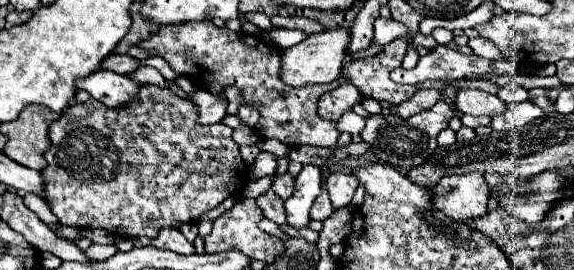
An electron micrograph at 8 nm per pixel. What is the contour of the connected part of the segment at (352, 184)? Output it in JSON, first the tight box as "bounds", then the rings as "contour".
{"bounds":[325,171,359,209],"contour":[[[337,171],[337,173],[331,173],[327,177],[325,185],[327,185],[327,193],[331,197],[333,207],[341,209],[341,207],[347,207],[351,203],[351,197],[353,197],[359,183],[351,173]]]}

